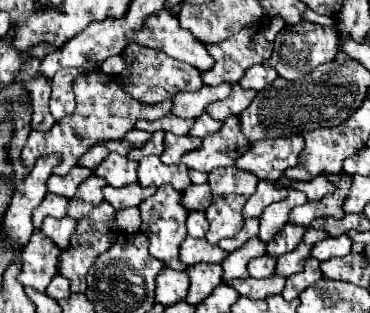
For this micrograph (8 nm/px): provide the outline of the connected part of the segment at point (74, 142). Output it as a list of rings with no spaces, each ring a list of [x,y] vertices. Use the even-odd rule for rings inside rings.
[[[100,70],[82,74],[74,84],[74,94],[76,94],[74,114],[66,116],[62,122],[56,122],[50,132],[36,132],[36,130],[30,132],[30,138],[28,138],[26,146],[22,148],[22,160],[28,168],[32,168],[36,158],[40,158],[40,156],[60,154],[62,164],[54,168],[54,174],[58,174],[58,176],[68,174],[68,170],[78,164],[78,158],[82,154],[86,154],[92,146],[96,146],[96,142],[122,140],[124,134],[130,132],[140,118],[158,120],[158,118],[170,114],[170,106],[172,106],[172,100],[164,100],[154,106],[136,102],[132,96],[128,96],[118,86],[118,82],[112,76],[108,76]]]

